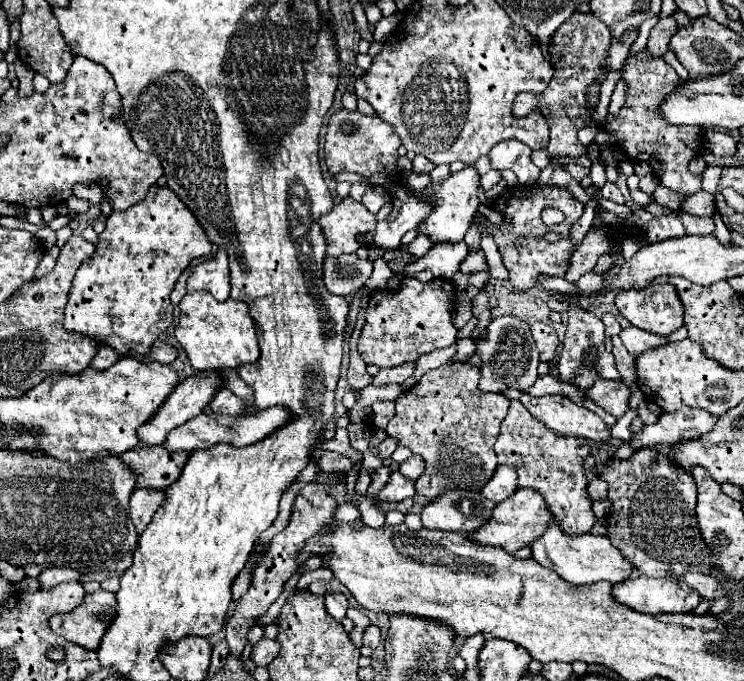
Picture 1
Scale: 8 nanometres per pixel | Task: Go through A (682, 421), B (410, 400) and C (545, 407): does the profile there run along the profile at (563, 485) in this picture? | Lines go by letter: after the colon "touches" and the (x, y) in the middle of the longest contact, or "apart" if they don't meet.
A: apart
B: touches (498, 434)
C: touches (547, 426)

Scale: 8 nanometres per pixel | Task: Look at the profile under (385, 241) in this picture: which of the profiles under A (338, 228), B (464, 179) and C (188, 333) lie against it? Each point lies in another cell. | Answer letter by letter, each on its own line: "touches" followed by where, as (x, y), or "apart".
A: touches (374, 232)
B: touches (433, 208)
C: apart

